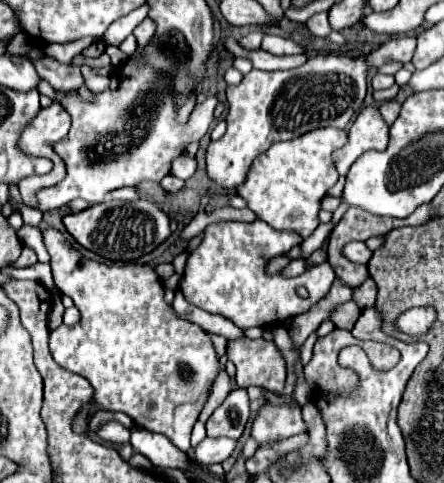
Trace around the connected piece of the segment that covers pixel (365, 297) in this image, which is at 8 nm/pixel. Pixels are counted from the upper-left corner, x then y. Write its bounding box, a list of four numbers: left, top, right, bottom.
[353,277,377,310]

